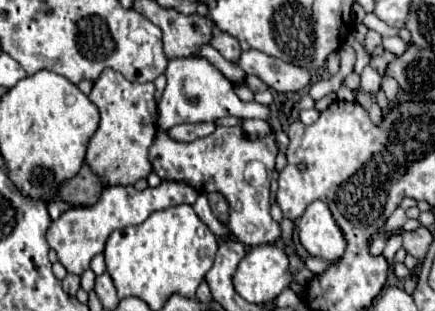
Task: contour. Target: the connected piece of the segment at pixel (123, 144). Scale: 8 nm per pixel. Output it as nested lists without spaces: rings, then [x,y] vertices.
[[[105,69],[101,73],[101,77],[93,83],[93,91],[89,93],[89,99],[91,99],[91,103],[97,105],[97,109],[101,113],[101,123],[89,141],[85,161],[91,167],[91,171],[101,179],[101,183],[105,183],[105,185],[133,185],[135,181],[149,177],[149,173],[153,171],[153,165],[149,161],[149,147],[153,145],[153,139],[157,135],[157,121],[159,121],[153,91],[155,91],[153,83],[131,83],[119,71],[113,71],[113,69]]]

